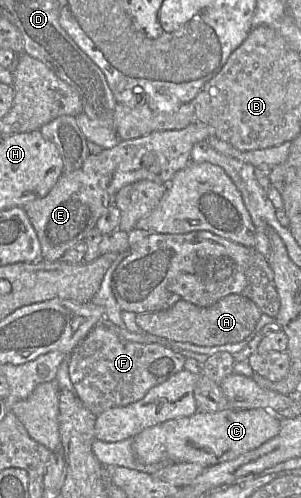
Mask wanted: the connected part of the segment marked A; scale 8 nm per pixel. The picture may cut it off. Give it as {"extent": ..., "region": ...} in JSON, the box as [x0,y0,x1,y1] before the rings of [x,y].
{"extent":[135,294,261,346],"region":[[[229,294],[208,307],[180,300],[162,311],[138,313],[135,322],[143,332],[170,341],[188,342],[198,346],[219,346],[245,339],[254,330],[261,315],[258,306],[249,298]]]}

